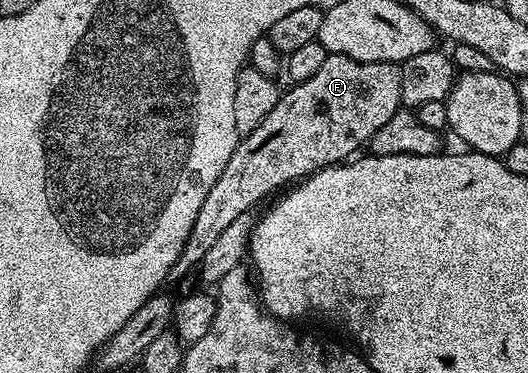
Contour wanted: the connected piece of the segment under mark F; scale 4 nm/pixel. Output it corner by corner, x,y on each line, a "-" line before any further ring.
328,54
326,61
322,61
322,69
318,69
314,77
289,88
289,91
287,88
281,94
278,105
274,105
274,109
266,113
266,121
262,121
262,125
258,125
254,133
243,136
237,142
234,153
230,153
226,169
222,169
222,174
218,176
218,181
214,181
210,193
206,193
206,201
202,201
198,217
194,217
194,225
190,229
190,237
186,237
186,245
182,245
182,253
178,253
174,265
170,265
170,273
166,273
164,281
169,288
178,286
191,271
193,274
199,268
202,257
206,257
210,245
218,241
218,236
237,217
255,212
255,207
259,208
269,197
275,196
289,185
299,183
301,179
308,178
315,171
320,171
324,167
335,167
337,163
351,160
361,150
359,147
363,143
364,146
371,144
374,133
378,133
378,129
382,129
382,125
386,125
386,121
390,121
390,117
394,117
394,113
402,107
400,68
395,63
354,61
345,55

